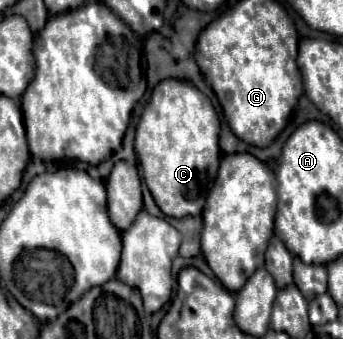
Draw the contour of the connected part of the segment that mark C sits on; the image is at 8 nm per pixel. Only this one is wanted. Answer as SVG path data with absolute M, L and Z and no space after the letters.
M179 79L161 81L147 103L135 133L135 153L143 169L143 179L169 217L201 215L207 193L219 169L219 119L207 95Z

